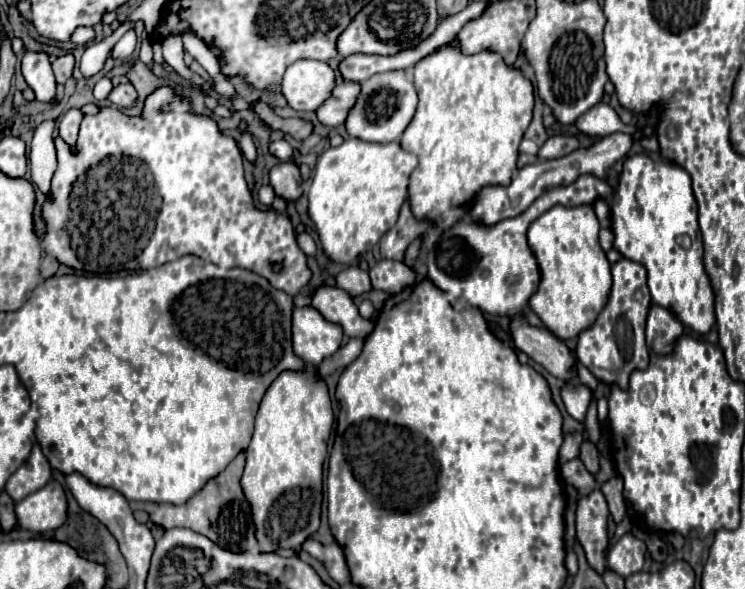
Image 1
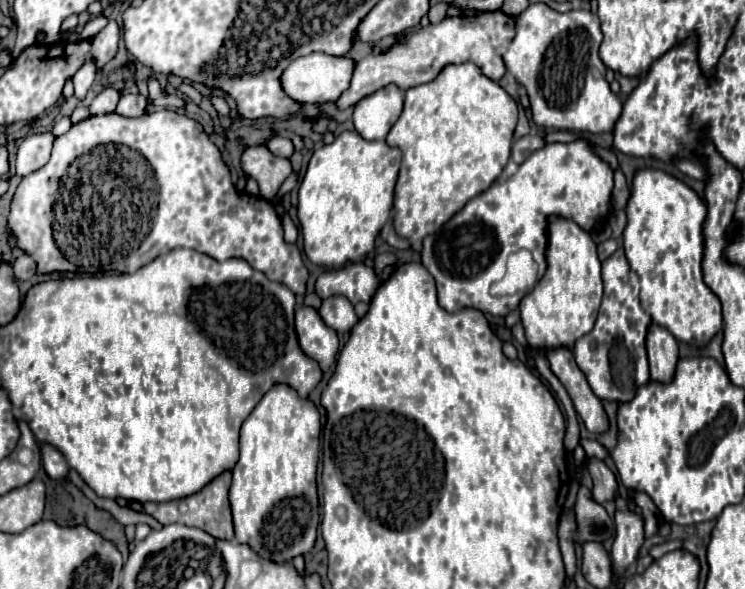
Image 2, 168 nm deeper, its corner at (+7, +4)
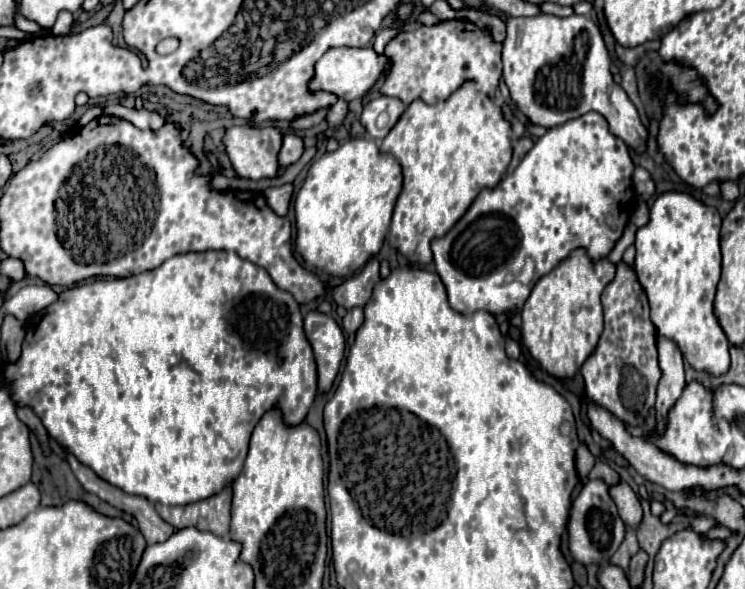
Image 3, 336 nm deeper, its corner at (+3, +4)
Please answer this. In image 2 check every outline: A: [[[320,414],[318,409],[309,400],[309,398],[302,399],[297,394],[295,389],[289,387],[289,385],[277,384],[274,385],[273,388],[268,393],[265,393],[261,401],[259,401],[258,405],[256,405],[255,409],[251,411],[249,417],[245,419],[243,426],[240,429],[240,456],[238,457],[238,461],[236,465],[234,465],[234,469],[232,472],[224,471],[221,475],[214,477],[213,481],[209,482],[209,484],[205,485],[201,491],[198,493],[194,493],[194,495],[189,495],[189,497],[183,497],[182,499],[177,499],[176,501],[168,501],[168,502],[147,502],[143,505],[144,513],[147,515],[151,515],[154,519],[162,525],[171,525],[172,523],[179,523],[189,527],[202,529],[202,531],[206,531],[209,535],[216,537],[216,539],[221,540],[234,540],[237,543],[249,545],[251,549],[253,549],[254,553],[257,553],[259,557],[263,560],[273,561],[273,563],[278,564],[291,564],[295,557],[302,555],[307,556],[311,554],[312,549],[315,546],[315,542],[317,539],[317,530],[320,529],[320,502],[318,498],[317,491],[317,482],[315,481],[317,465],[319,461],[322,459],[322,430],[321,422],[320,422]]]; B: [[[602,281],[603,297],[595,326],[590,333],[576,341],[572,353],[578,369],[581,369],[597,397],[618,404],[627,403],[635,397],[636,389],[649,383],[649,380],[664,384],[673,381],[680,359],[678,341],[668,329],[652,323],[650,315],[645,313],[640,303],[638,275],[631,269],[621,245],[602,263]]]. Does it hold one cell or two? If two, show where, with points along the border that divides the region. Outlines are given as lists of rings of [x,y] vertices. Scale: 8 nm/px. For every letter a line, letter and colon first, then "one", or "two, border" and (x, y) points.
A: two, border (232, 472), (227, 497), (234, 539)
B: two, border (652, 324), (648, 327), (645, 336), (645, 349), (650, 379)

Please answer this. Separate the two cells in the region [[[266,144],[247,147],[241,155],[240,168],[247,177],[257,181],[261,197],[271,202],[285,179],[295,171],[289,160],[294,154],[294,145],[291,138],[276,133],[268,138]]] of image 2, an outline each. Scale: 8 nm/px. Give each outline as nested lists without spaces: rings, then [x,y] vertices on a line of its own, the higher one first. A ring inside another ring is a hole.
[[[274,133],[273,136],[268,138],[267,148],[269,151],[273,153],[273,155],[277,155],[278,157],[283,157],[290,159],[294,153],[293,143],[291,142],[291,138],[286,138],[283,136],[278,136],[278,134]]]
[[[257,144],[247,147],[241,155],[240,168],[247,177],[259,184],[261,197],[273,201],[279,193],[279,187],[292,171],[290,160],[273,155],[267,145]]]

